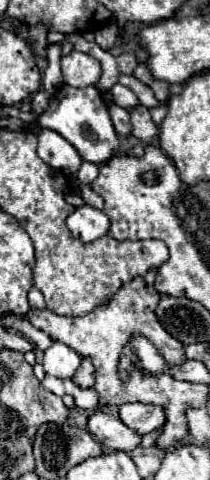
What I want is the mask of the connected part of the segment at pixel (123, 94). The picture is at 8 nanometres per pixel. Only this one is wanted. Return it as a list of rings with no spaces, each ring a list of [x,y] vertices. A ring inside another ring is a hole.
[[[116,83],[116,85],[110,89],[110,93],[112,93],[112,97],[114,97],[114,103],[120,105],[120,107],[124,107],[126,111],[132,111],[132,109],[140,103],[138,97],[136,97],[128,87],[124,87],[124,85],[120,85],[120,83]]]

